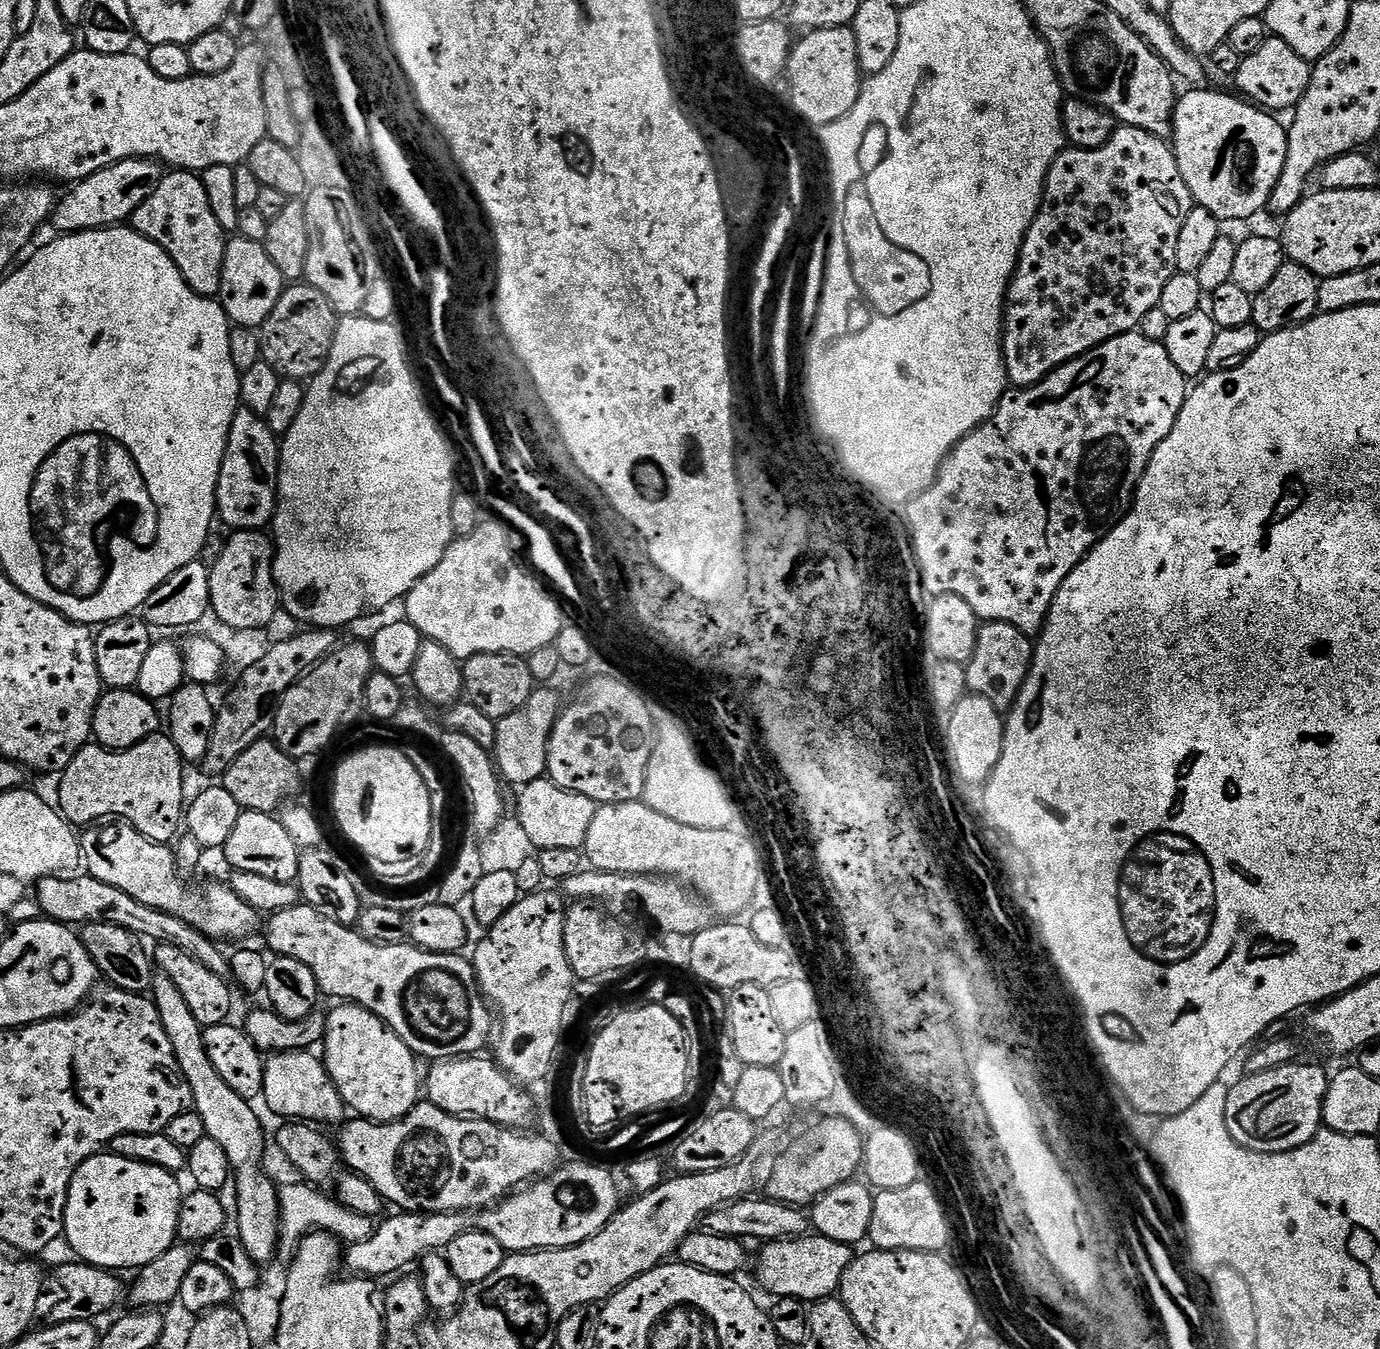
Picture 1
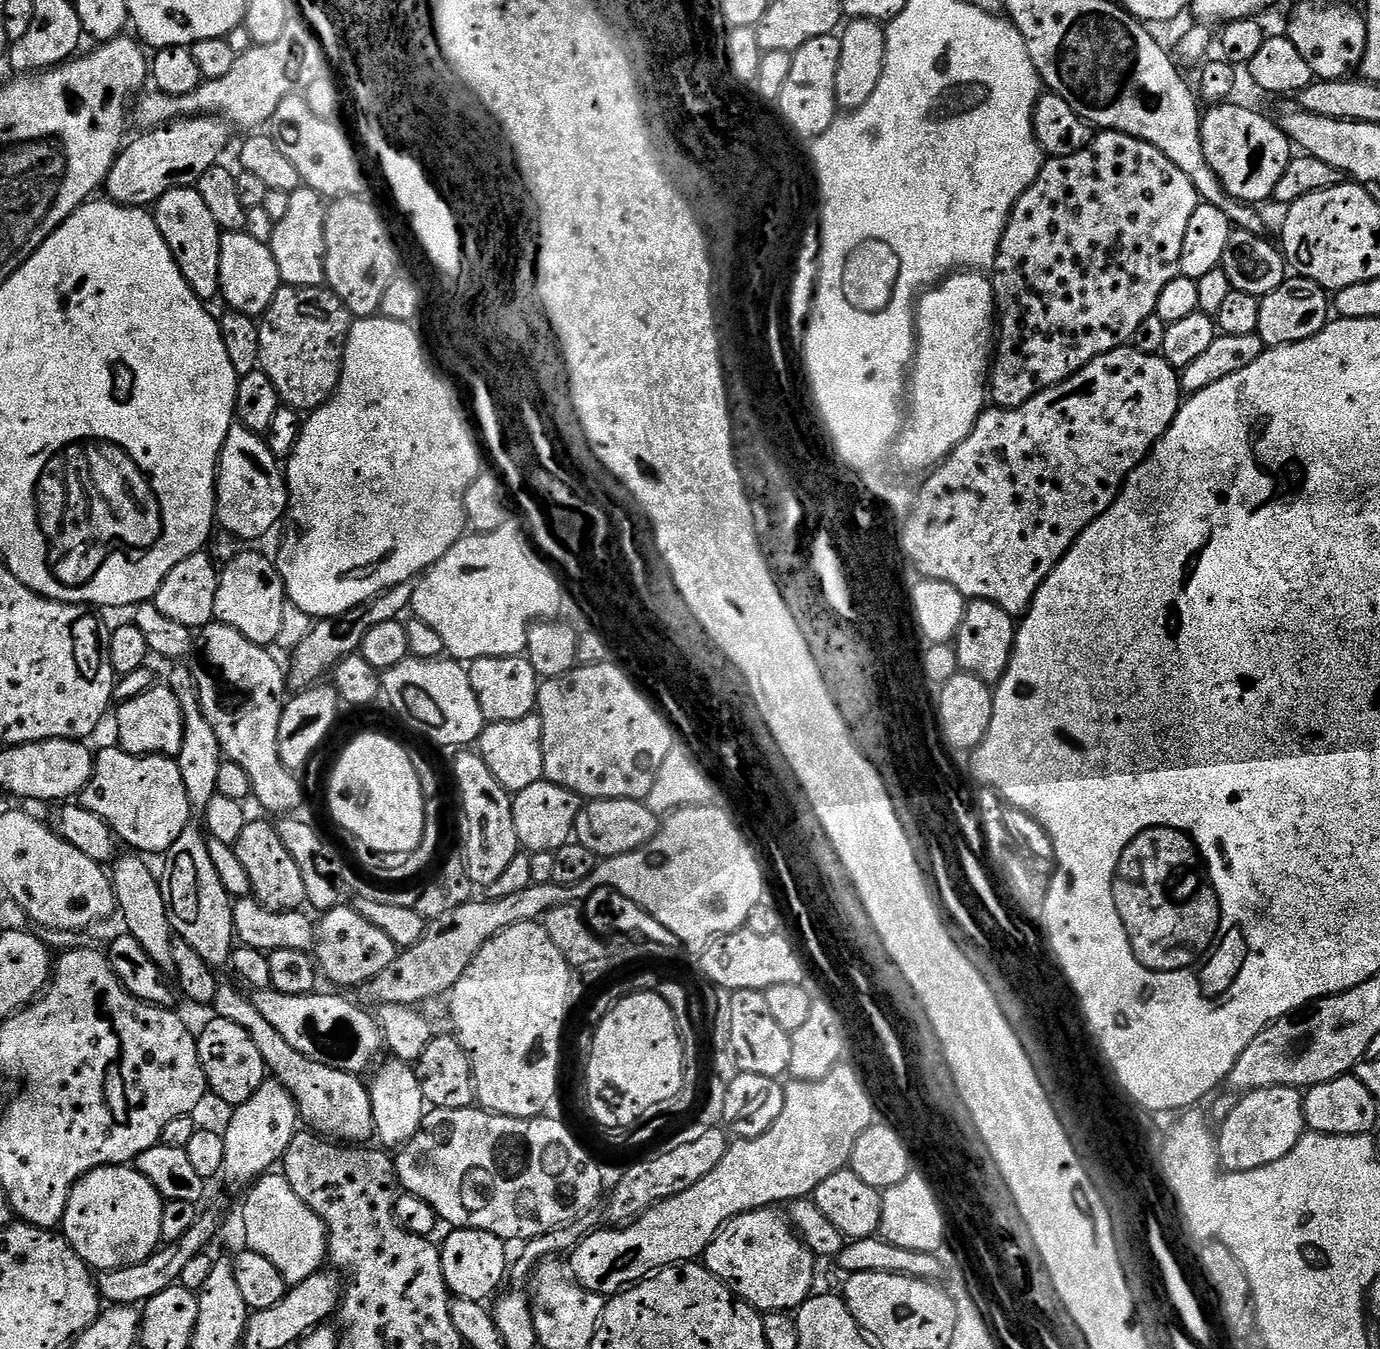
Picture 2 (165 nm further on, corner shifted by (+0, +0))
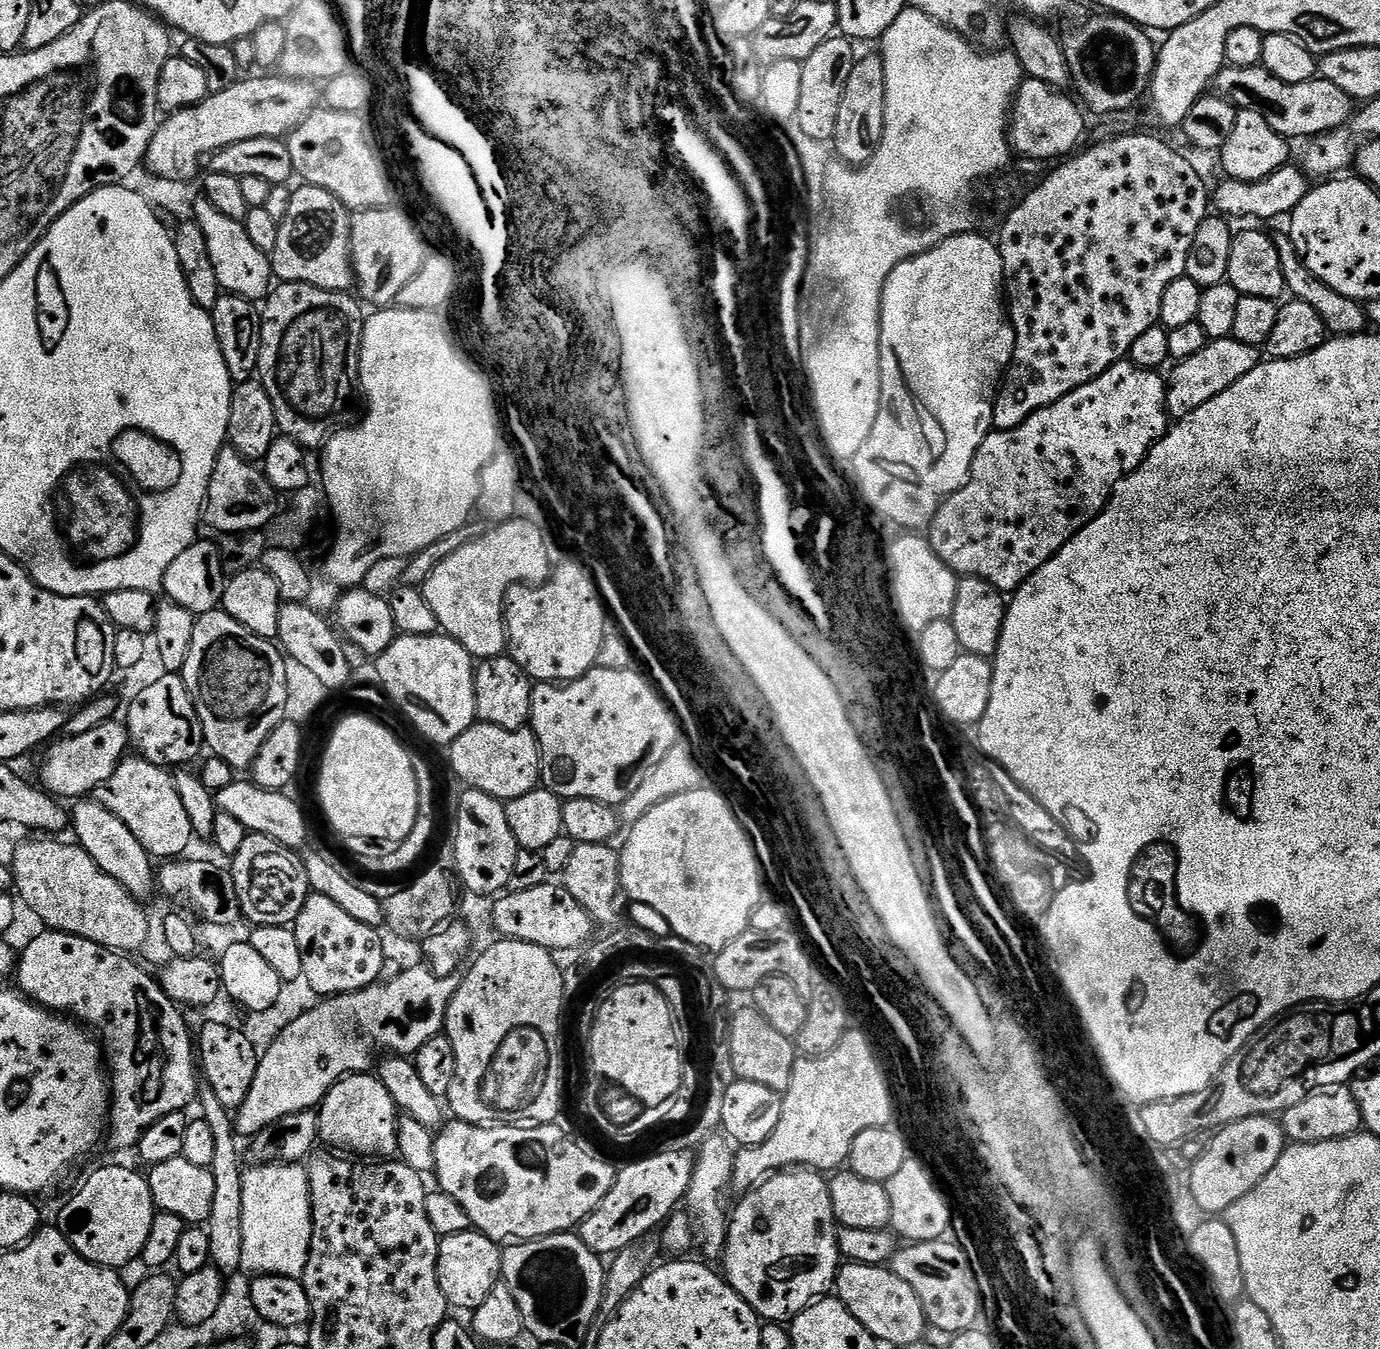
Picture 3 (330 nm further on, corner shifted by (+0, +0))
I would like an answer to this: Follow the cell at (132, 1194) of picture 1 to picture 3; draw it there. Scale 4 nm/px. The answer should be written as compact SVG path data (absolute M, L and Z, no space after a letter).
M108 1164L90 1173L88 1181L73 1194L72 1201L60 1212L58 1227L79 1256L84 1256L90 1263L98 1264L101 1268L124 1270L131 1260L140 1260L146 1238L150 1235L150 1222L154 1222L157 1211L150 1186L143 1175L139 1176L134 1169L123 1168L120 1164Z

